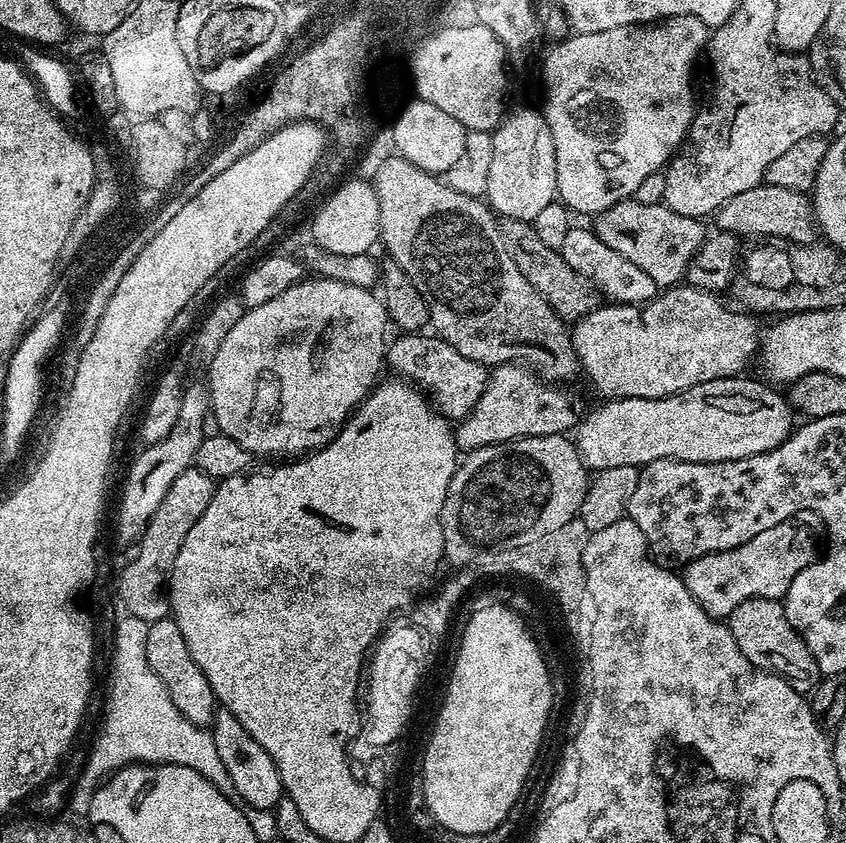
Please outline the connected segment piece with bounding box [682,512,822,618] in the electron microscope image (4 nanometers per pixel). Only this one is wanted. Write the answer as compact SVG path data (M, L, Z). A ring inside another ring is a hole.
M799 512L762 534L754 534L750 542L734 546L734 550L711 552L697 560L683 565L682 579L686 590L694 594L694 602L706 610L706 614L726 618L742 602L750 598L770 598L780 600L790 590L790 582L806 566L817 559L816 547L822 544L822 525L818 514Z

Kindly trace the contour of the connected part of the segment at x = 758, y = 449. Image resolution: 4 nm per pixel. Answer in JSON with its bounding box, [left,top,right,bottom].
[574,374,794,470]

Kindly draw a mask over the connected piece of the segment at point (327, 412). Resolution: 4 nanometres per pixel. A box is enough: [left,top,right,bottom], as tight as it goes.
[206,278,390,458]

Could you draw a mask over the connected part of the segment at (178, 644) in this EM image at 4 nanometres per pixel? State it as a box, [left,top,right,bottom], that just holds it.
[146,618,218,726]

